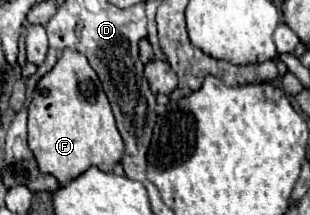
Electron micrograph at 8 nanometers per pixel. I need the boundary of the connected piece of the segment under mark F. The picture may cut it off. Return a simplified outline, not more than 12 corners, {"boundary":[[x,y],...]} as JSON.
{"boundary":[[64,50],[28,108],[38,168],[62,184],[124,154],[88,60]]}

